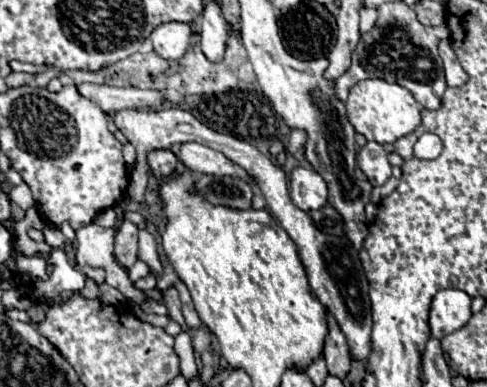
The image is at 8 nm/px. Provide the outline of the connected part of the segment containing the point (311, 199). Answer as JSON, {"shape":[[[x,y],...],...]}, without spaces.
{"shape":[[[295,168],[291,172],[289,194],[301,210],[319,210],[327,204],[327,184],[311,168]]]}

